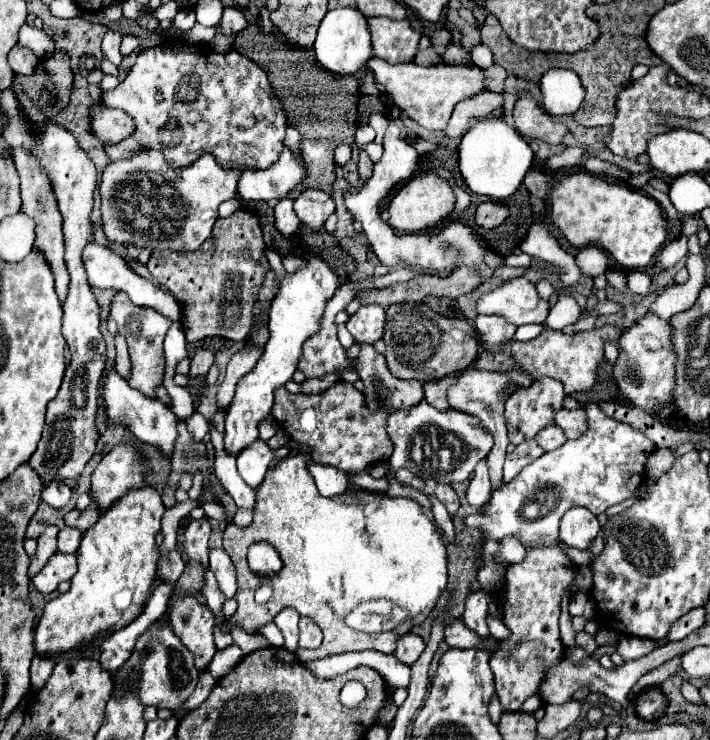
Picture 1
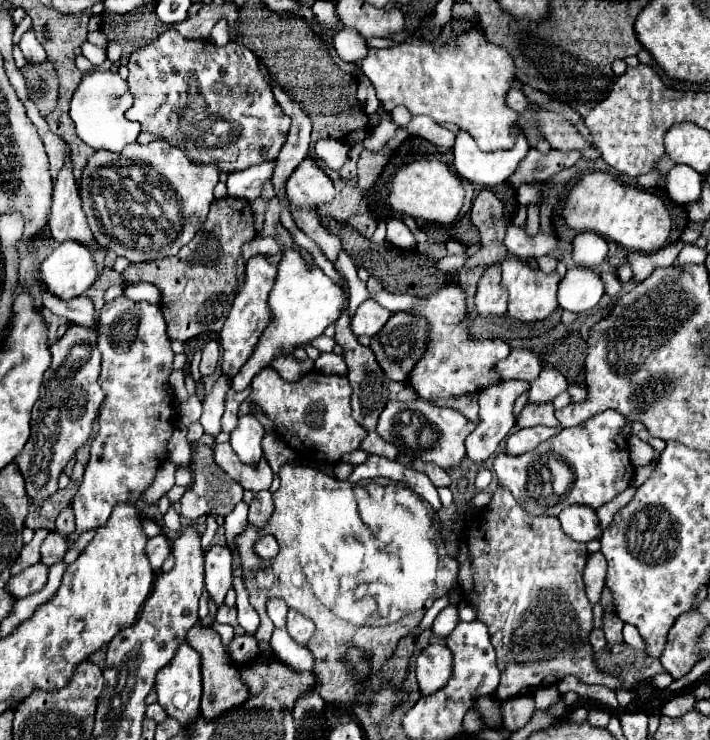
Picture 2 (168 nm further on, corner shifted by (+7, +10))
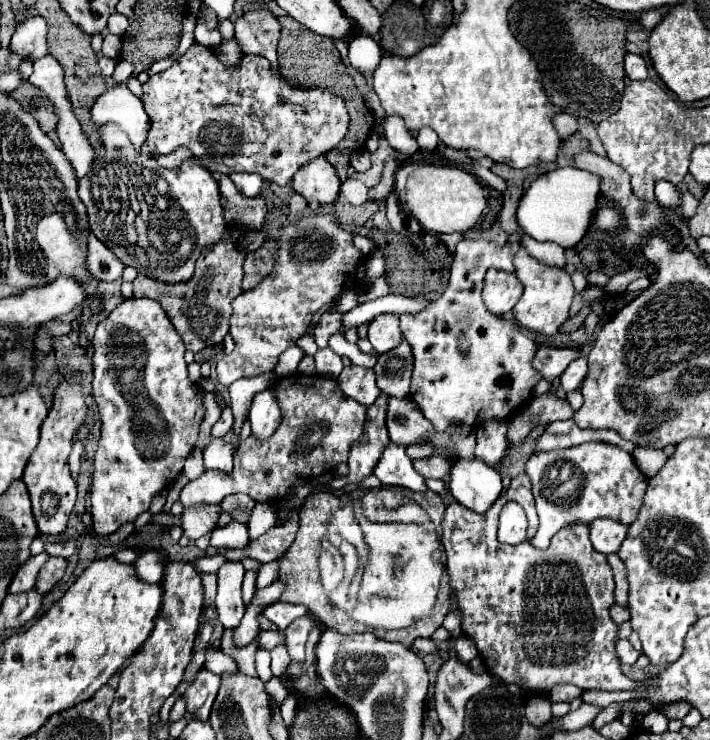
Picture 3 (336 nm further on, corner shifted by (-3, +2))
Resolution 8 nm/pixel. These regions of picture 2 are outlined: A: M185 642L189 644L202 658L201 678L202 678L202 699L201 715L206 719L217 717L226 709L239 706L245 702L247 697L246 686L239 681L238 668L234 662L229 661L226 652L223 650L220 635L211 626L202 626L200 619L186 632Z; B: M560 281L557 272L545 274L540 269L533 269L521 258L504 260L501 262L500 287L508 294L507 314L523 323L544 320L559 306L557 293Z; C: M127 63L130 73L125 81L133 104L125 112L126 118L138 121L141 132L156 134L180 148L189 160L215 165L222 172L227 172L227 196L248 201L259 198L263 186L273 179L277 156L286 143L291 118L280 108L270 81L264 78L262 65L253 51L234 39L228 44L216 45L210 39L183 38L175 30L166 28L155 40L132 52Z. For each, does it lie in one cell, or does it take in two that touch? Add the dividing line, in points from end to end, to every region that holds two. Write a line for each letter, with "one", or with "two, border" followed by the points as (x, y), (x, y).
A: one
B: one
C: two, border (276, 159), (265, 160), (228, 174)

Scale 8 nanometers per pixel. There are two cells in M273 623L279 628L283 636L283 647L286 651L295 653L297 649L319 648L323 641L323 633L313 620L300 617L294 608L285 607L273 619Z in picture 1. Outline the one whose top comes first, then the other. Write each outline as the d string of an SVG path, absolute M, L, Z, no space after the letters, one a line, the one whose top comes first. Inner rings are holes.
M285 607L273 619L273 623L279 628L280 634L283 636L283 647L286 651L295 653L299 648L300 630L298 623L300 614L294 608Z
M300 617L298 629L300 630L298 643L300 648L317 649L321 646L323 633L321 633L321 629L313 620L307 617Z

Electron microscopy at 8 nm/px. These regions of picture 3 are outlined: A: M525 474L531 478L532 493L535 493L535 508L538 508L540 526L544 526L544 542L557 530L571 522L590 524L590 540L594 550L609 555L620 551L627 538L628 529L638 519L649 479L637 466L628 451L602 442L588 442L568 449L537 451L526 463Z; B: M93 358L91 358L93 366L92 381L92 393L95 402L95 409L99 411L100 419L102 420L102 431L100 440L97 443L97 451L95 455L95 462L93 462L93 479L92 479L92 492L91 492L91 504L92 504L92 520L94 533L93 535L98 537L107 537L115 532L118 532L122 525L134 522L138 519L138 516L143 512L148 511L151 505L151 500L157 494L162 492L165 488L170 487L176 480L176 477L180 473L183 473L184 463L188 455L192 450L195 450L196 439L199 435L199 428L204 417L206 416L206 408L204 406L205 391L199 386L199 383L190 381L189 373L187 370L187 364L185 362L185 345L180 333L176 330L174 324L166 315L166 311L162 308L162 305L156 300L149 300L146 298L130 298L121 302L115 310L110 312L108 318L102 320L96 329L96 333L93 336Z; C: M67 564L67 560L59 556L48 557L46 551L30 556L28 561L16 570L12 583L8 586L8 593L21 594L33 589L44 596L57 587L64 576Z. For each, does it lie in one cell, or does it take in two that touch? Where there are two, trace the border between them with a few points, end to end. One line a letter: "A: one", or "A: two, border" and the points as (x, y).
A: two, border (589, 523), (598, 517), (607, 517), (620, 521), (628, 527)
B: one
C: two, border (49, 557), (39, 568), (33, 589)

